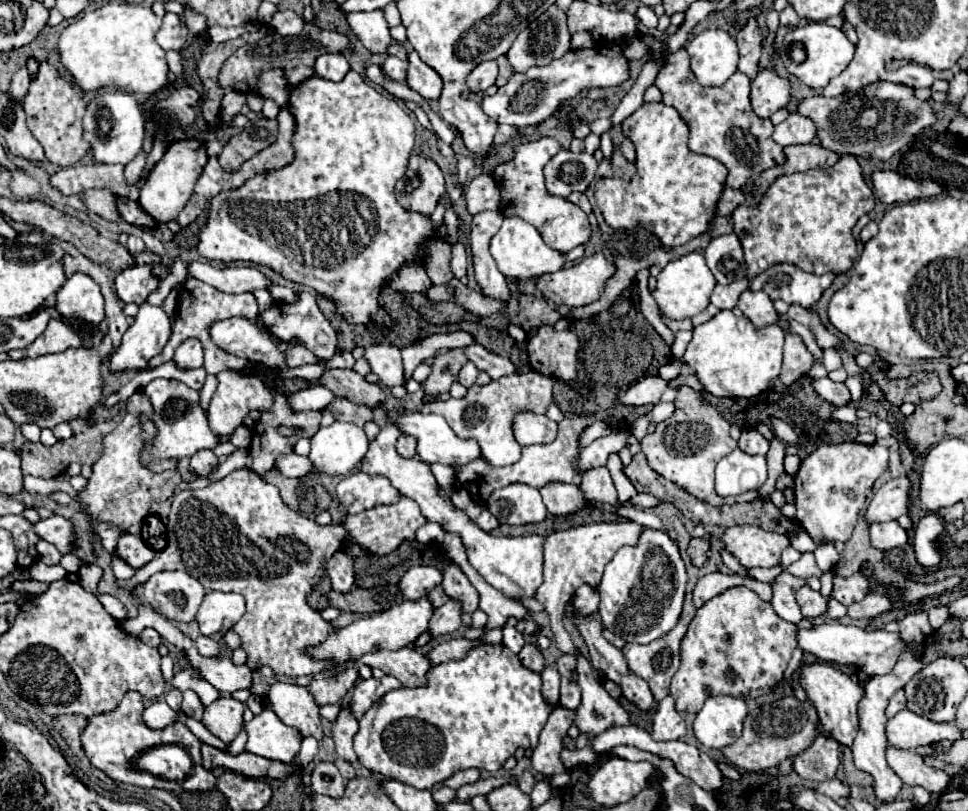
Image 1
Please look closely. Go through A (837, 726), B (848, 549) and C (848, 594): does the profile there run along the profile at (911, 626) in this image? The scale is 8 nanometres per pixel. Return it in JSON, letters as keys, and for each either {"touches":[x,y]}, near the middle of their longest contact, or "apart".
{"A":"apart","B":"apart","C":"apart"}

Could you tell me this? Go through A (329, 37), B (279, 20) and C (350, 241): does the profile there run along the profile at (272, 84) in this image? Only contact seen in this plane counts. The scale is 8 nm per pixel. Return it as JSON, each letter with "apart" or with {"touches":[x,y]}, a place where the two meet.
{"A":{"touches":[270,69]},"B":"apart","C":{"touches":[289,96]}}

